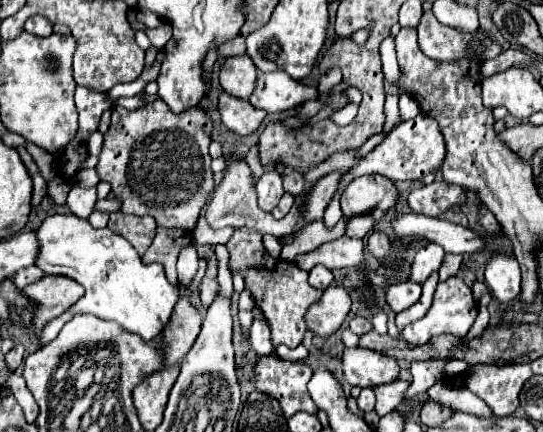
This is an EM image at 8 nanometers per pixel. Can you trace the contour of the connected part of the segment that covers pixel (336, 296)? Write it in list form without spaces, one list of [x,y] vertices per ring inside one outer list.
[[[331,285],[323,291],[323,297],[307,309],[307,329],[319,337],[329,337],[343,325],[349,309],[351,299],[347,291],[343,287]]]

